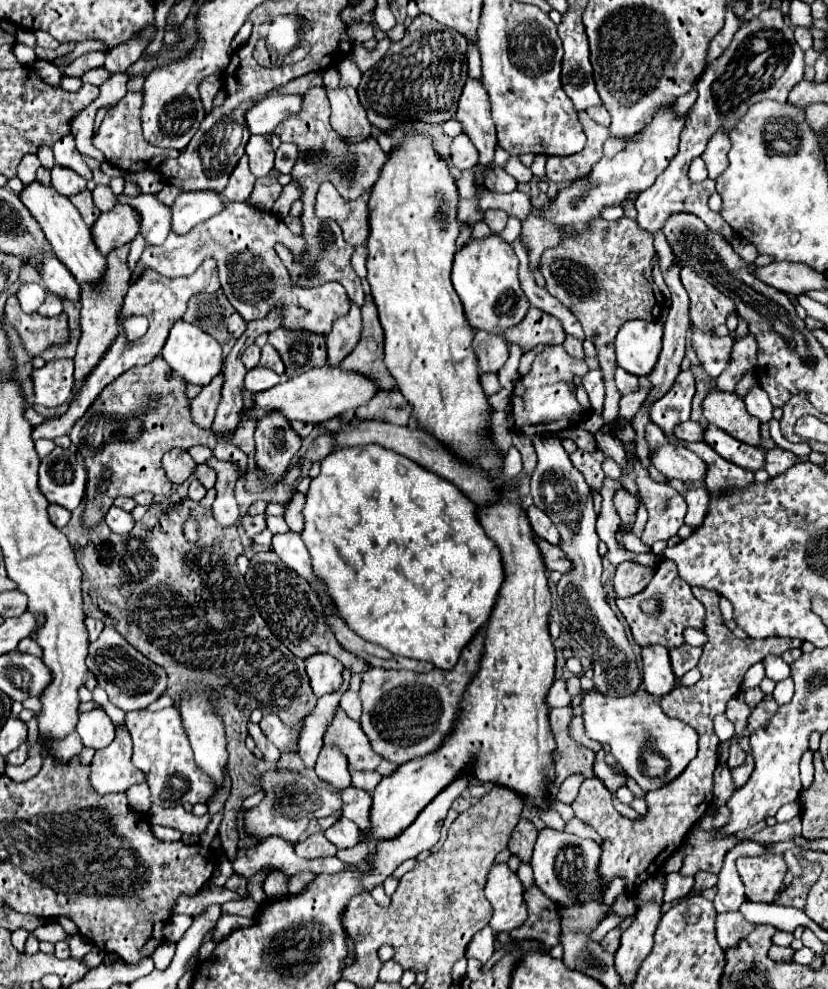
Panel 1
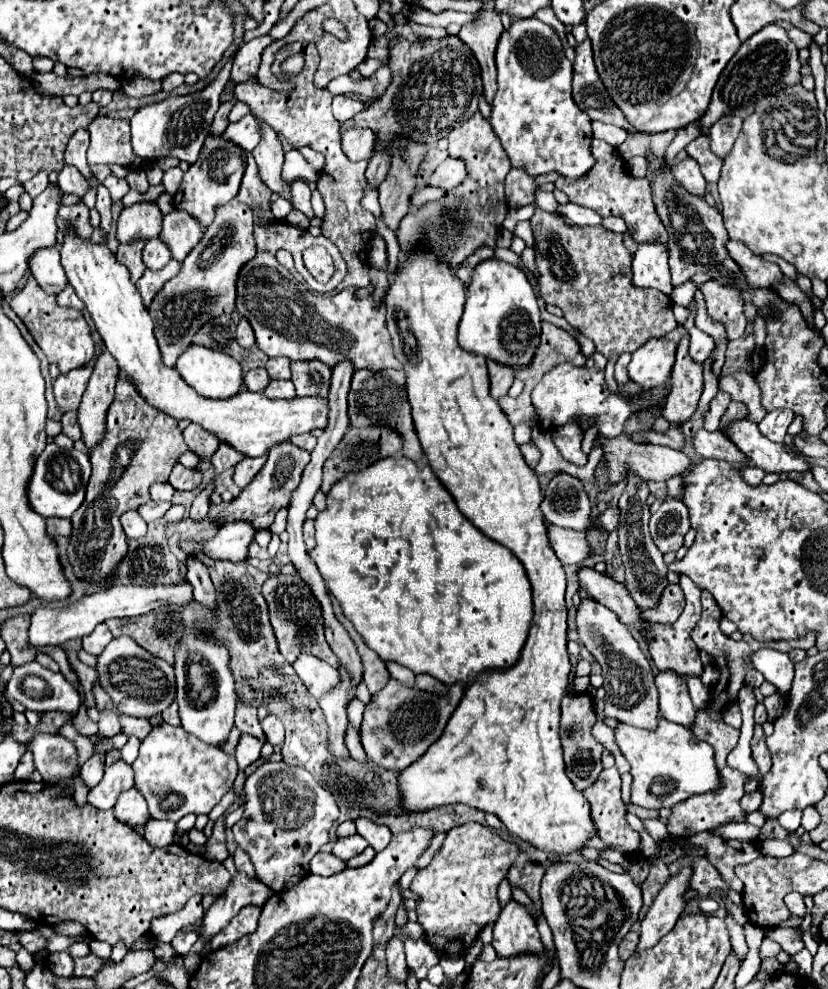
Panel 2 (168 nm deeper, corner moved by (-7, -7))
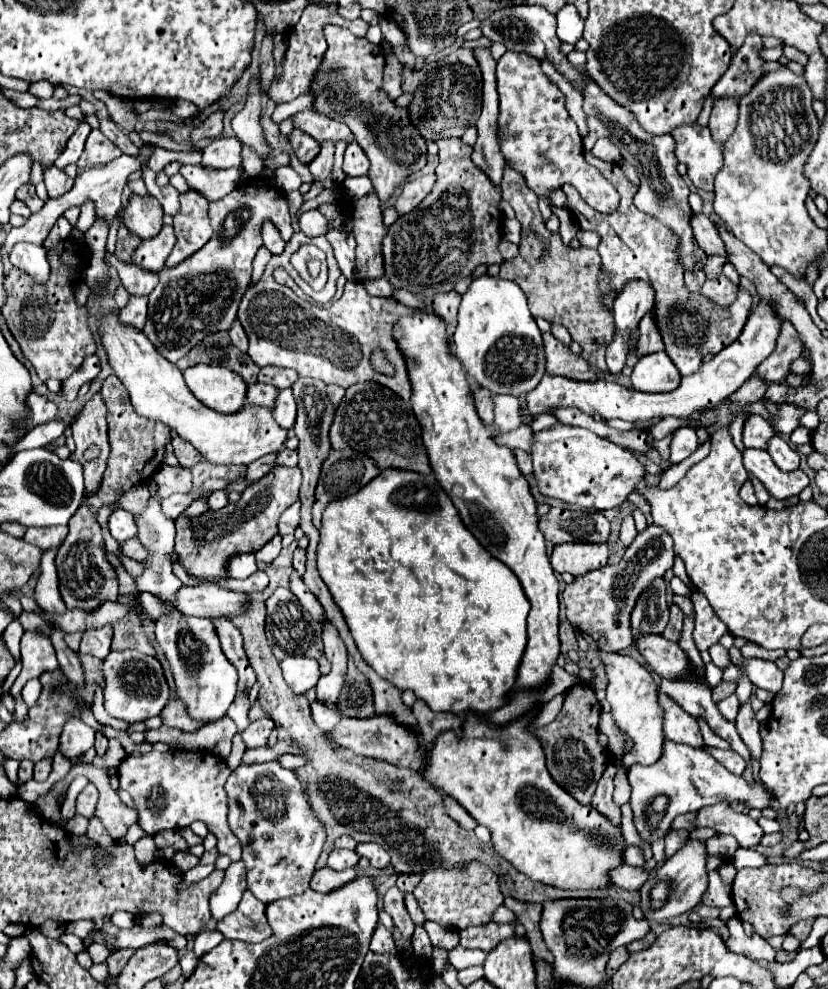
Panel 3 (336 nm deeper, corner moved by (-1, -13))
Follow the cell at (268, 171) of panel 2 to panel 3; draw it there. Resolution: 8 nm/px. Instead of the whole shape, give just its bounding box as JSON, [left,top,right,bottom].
[231,78,271,158]

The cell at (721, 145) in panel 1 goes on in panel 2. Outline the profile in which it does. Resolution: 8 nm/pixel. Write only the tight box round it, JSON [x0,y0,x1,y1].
[709,116,743,158]

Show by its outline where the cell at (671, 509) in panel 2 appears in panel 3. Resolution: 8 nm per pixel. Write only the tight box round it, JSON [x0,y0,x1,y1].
[563,526,673,652]

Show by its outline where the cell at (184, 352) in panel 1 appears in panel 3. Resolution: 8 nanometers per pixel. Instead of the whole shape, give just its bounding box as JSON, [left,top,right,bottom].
[183,366,247,414]

